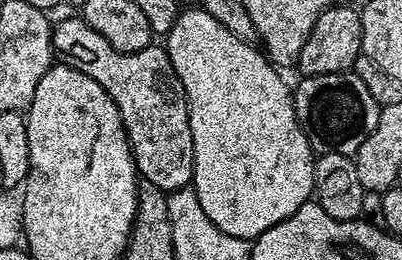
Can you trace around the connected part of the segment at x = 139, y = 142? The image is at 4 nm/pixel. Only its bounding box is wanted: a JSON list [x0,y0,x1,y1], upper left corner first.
[52,16,194,192]

